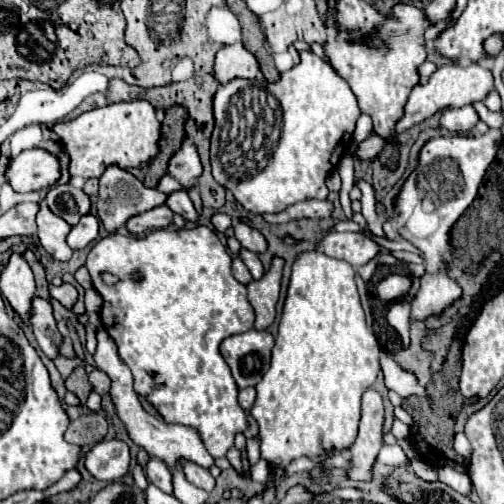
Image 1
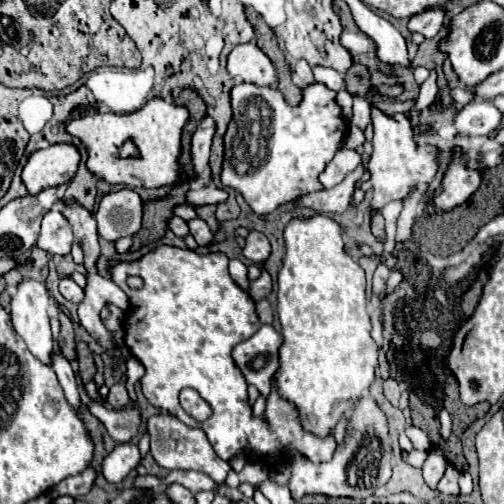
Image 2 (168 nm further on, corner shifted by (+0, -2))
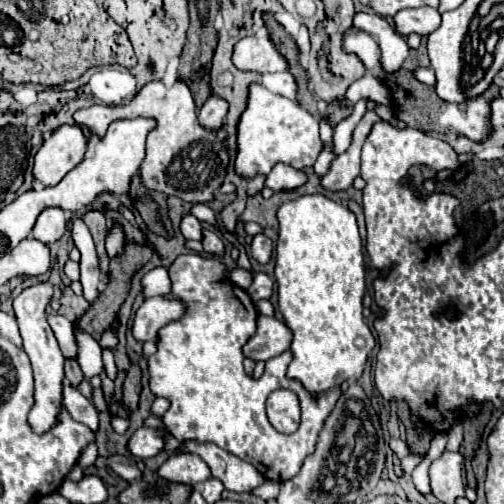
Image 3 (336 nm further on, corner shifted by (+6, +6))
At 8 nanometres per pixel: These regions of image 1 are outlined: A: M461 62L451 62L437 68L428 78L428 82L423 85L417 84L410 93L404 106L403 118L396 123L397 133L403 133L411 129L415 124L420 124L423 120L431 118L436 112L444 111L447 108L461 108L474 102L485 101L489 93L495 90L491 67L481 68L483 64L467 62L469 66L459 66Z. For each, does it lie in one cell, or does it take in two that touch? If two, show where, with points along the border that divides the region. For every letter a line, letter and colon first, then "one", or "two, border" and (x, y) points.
A: one

